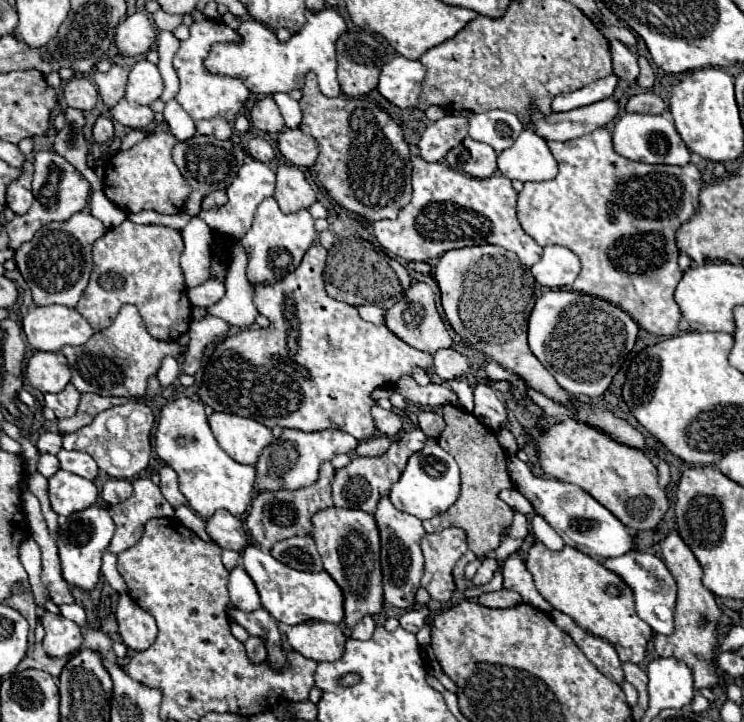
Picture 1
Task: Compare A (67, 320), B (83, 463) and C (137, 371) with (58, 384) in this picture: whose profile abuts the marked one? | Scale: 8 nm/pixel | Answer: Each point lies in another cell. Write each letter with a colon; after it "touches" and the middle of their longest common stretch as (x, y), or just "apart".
A: touches (46, 350)
B: apart
C: touches (68, 364)

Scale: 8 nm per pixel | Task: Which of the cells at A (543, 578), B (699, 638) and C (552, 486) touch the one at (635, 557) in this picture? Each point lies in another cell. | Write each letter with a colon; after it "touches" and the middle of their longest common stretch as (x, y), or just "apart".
A: touches (633, 595)
B: touches (676, 596)
C: touches (619, 555)

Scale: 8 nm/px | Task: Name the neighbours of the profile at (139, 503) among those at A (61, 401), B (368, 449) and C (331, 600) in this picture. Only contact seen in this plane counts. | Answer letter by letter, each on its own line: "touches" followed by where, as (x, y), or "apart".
A: apart
B: apart
C: apart

